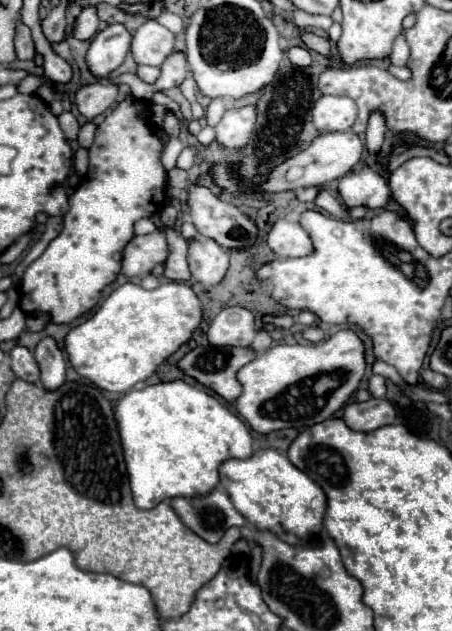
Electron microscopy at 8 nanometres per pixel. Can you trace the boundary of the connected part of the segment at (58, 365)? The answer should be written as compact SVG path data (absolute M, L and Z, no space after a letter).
M43 338L35 348L35 360L41 370L45 390L57 390L65 382L65 358L53 338Z

